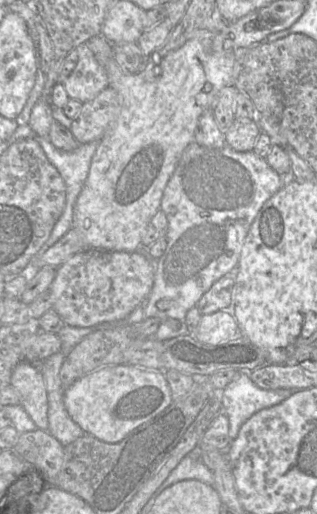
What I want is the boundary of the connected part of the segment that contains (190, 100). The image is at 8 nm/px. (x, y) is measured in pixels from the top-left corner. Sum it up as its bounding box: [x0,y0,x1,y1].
[72,17,240,252]

